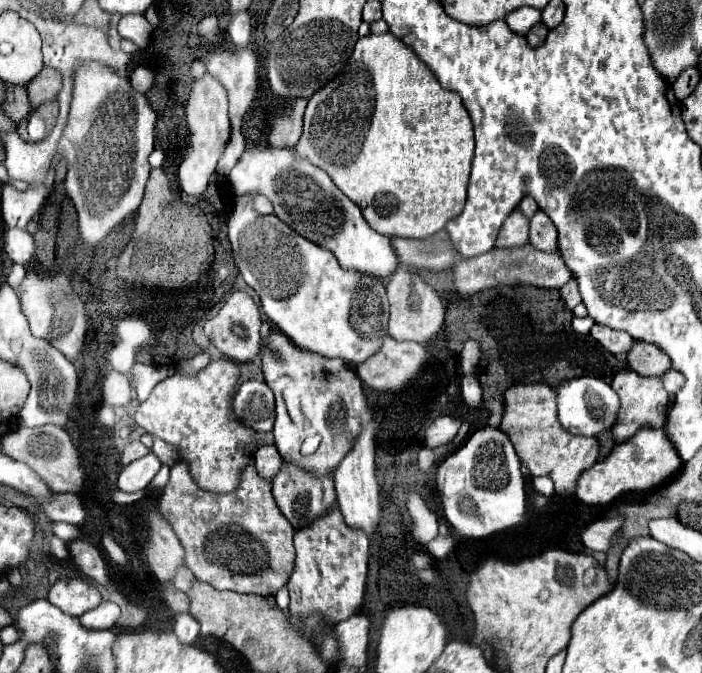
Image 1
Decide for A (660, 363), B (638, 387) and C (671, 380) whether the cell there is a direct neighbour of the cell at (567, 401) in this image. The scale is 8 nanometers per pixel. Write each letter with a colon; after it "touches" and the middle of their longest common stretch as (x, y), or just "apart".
A: apart
B: touches (619, 404)
C: apart

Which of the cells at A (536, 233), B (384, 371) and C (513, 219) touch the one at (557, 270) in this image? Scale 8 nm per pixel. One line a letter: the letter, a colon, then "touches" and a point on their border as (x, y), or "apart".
A: touches (541, 249)
B: apart
C: touches (511, 248)

